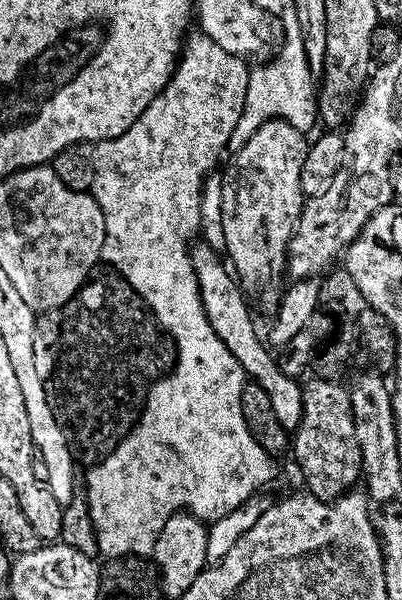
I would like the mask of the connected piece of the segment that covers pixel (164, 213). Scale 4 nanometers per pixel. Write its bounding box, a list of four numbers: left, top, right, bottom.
[87,33,276,557]

